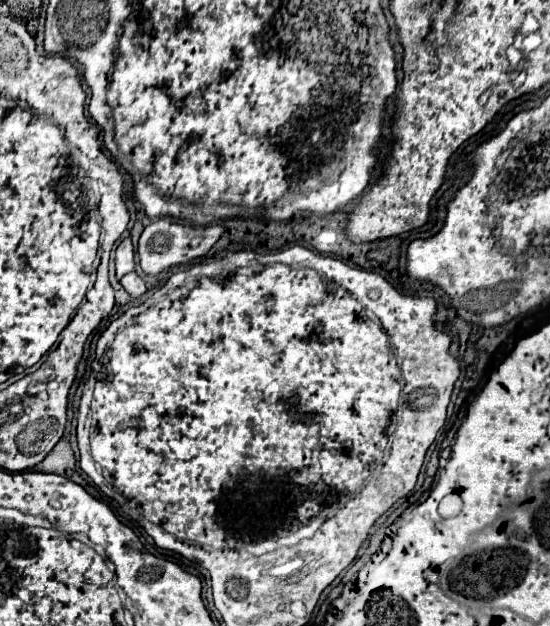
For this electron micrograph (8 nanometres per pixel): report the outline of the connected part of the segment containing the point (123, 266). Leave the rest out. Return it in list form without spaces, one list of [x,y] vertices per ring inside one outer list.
[[[124,238],[116,248],[116,278],[120,280],[124,274],[132,272],[136,266],[134,262],[134,248],[130,238]]]

